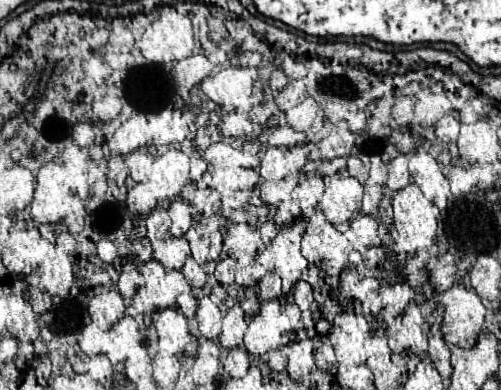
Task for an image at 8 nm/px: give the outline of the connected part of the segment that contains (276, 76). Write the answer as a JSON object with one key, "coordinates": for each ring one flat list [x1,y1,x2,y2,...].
{"coordinates":[[275,68,271,73,270,86,273,91,282,90,289,81,289,78,280,68]]}

